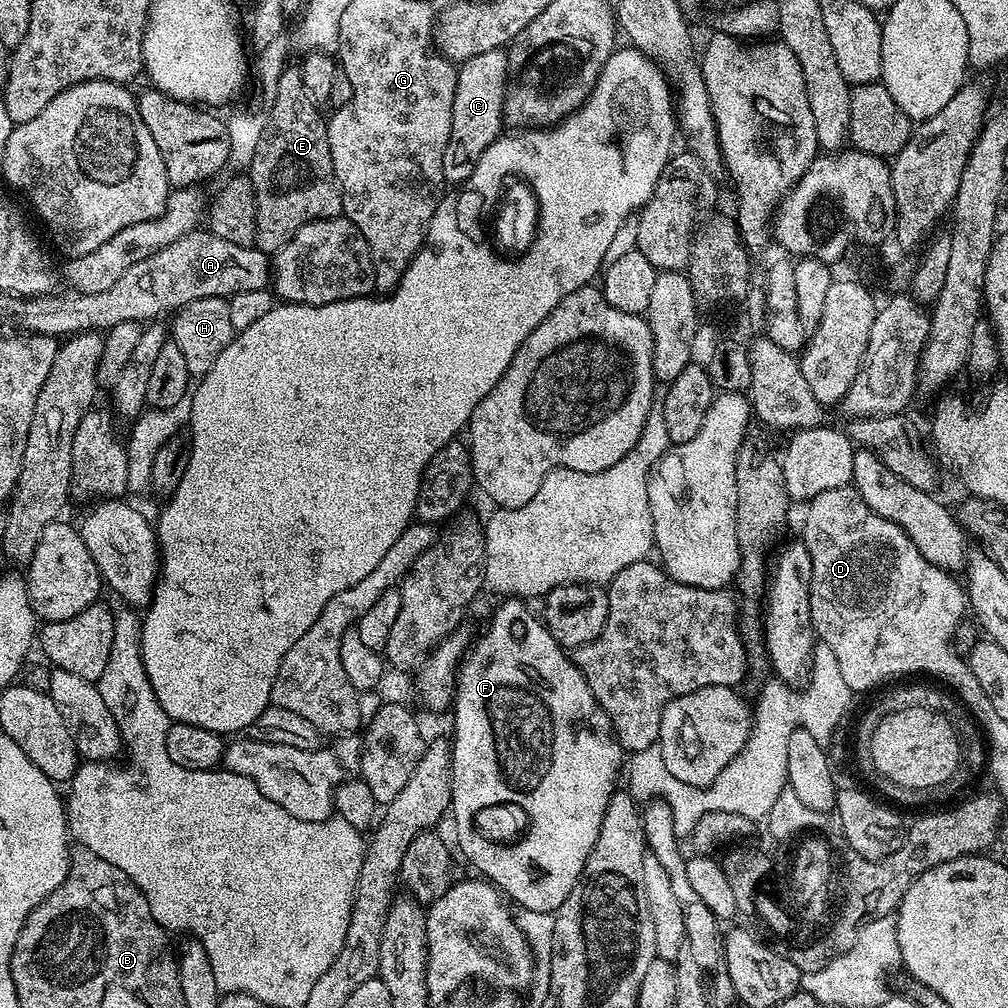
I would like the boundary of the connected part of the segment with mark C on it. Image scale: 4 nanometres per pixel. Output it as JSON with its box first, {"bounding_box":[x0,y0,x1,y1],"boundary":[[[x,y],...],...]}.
{"bounding_box":[442,48,510,185],"boundary":[[[495,48],[486,50],[474,58],[463,61],[456,74],[454,106],[450,122],[450,138],[446,142],[446,154],[442,154],[442,170],[449,185],[466,183],[474,174],[474,168],[486,149],[502,135],[505,127],[504,95],[508,93],[510,63],[507,51]]]}

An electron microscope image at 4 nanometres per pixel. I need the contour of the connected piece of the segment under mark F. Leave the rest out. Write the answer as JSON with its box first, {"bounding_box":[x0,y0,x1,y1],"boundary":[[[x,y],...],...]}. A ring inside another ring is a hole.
{"bounding_box":[450,598,622,913],"boundary":[[[504,598],[499,601],[492,621],[484,628],[484,633],[475,639],[472,651],[467,653],[461,670],[456,677],[456,694],[452,697],[450,713],[452,712],[452,803],[450,805],[450,820],[456,823],[456,844],[460,852],[477,868],[483,879],[493,883],[513,905],[525,908],[531,912],[556,913],[570,898],[570,890],[580,883],[584,875],[586,858],[590,858],[590,850],[598,842],[598,830],[602,830],[602,818],[606,814],[606,806],[612,793],[617,791],[616,775],[621,775],[620,756],[622,749],[612,731],[610,718],[602,710],[602,706],[594,698],[586,678],[572,661],[571,655],[550,634],[543,619],[527,608],[520,598]]]}

